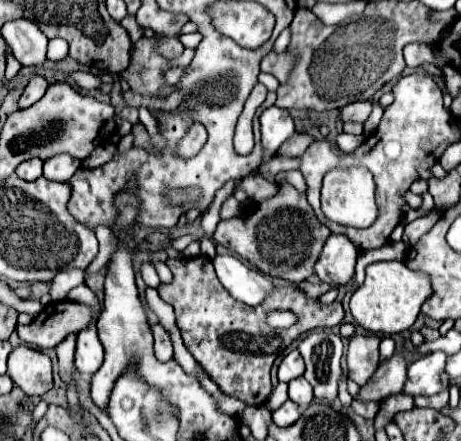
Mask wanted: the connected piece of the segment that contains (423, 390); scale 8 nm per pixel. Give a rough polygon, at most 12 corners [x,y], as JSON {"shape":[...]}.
{"shape":[[445,353],[413,361],[401,393],[435,395],[443,389]]}

